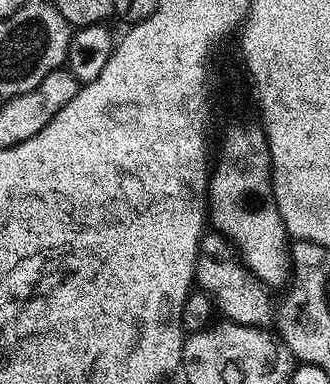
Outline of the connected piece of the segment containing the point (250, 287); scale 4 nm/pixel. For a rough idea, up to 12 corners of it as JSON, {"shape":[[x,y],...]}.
{"shape":[[204,235],[195,284],[222,319],[259,326],[268,289],[227,239]]}

